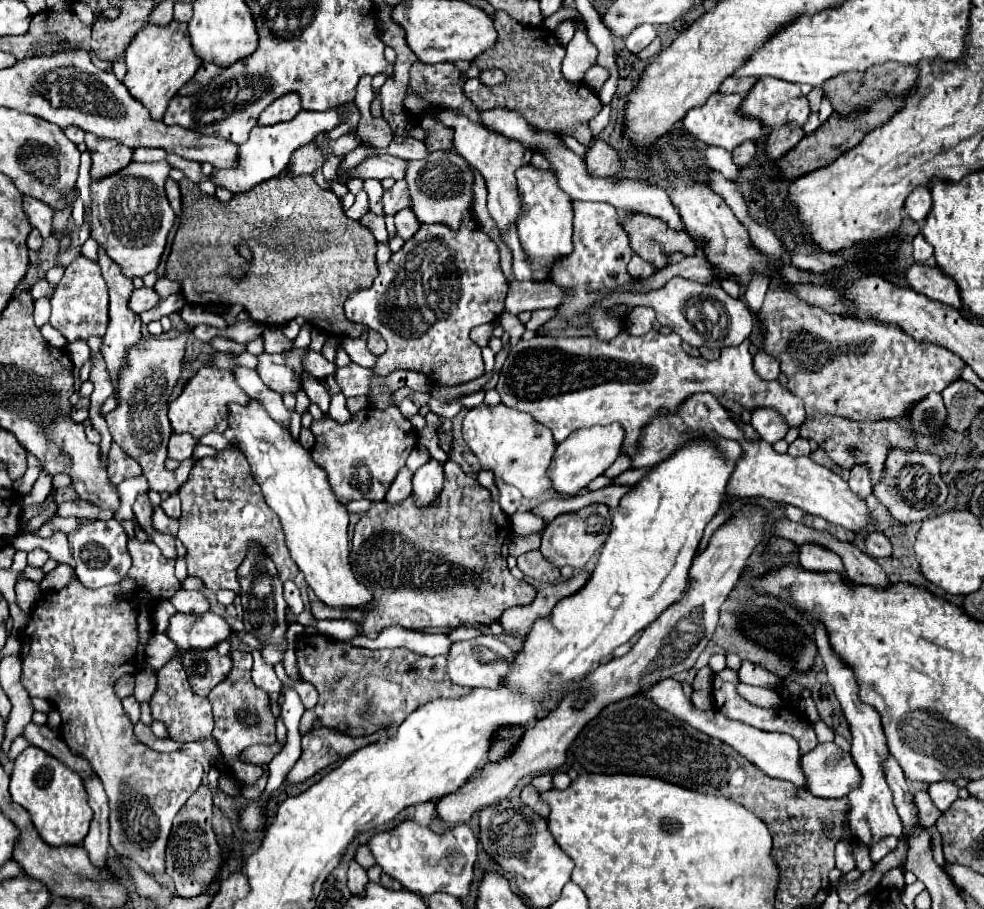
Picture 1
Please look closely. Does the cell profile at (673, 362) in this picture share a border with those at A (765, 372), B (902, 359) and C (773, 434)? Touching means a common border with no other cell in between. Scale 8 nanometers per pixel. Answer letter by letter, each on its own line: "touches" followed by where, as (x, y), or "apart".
A: touches (759, 375)
B: touches (798, 397)
C: touches (776, 412)

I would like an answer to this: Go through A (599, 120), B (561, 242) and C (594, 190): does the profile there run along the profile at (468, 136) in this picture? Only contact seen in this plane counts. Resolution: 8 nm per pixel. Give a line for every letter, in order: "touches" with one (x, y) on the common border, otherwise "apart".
A: apart
B: touches (517, 191)
C: touches (506, 137)

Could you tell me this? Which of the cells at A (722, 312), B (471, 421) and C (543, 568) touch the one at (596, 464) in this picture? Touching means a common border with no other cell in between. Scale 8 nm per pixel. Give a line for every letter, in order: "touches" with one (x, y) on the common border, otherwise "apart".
A: apart
B: touches (549, 466)
C: apart

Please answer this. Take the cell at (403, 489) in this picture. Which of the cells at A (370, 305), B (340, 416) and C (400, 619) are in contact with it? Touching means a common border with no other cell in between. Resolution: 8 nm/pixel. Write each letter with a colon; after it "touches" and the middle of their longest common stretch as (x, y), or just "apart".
A: apart
B: apart
C: touches (397, 503)

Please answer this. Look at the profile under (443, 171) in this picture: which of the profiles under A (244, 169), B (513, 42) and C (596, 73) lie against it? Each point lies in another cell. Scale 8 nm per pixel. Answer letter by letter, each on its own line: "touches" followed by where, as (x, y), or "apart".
A: apart
B: apart
C: apart

